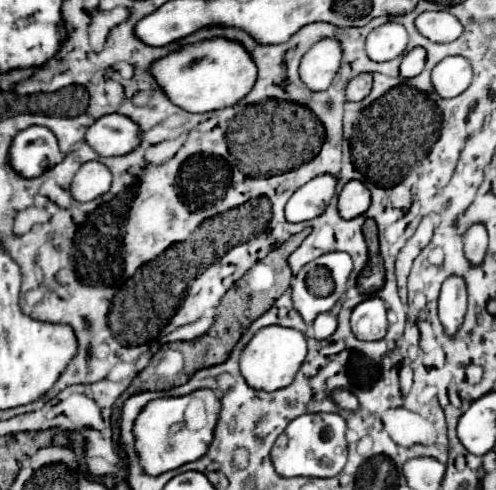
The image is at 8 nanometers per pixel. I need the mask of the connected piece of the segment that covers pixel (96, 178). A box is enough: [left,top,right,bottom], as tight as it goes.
[70,162,112,202]

